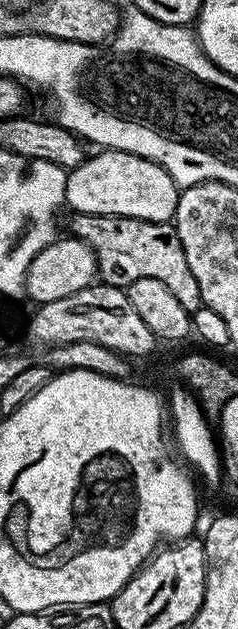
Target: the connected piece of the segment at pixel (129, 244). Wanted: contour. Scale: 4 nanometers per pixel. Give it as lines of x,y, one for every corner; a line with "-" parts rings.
82,212
72,218
69,228
73,232
70,233
91,246
97,258
97,271
104,283
113,288
128,289
129,284
139,278
159,278
159,282
179,298
183,310
192,314
202,307
199,282
195,282
191,266
187,266
183,242
179,242
179,234
172,223
160,224
126,216
92,216

